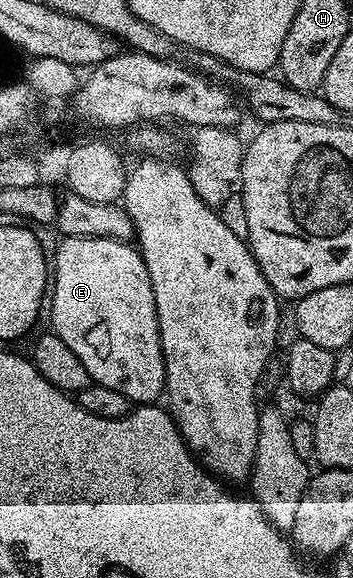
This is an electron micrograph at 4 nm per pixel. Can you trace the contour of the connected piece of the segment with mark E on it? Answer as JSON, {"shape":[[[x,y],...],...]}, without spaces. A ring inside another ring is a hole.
{"shape":[[[63,238],[52,266],[56,273],[51,317],[53,334],[58,335],[76,357],[80,357],[93,382],[108,385],[108,389],[116,389],[116,393],[124,393],[134,405],[150,405],[161,400],[166,390],[166,362],[162,356],[152,281],[141,250],[120,239]]]}

